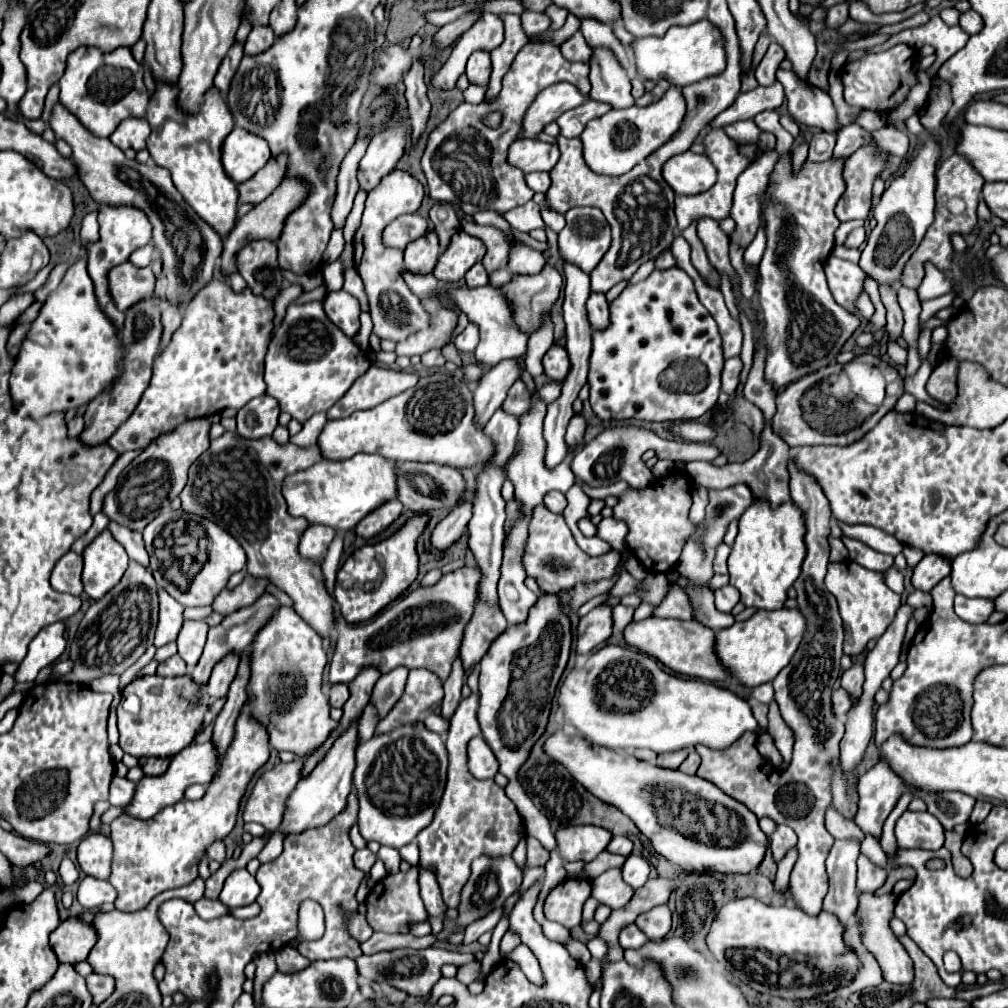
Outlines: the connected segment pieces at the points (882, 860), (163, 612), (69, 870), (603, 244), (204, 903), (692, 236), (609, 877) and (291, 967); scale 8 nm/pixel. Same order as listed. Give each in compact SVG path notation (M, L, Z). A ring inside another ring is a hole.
M864 836L864 842L862 842L862 854L866 854L874 864L886 868L886 854L880 846L880 840L876 840L876 836Z
M158 588L158 598L160 598L160 622L156 628L156 640L154 646L164 646L172 640L176 640L180 628L182 628L182 610L184 606L178 604L164 588Z
M67 856L61 862L58 875L66 886L72 885L79 878L79 872L75 864Z
M572 208L566 214L566 226L558 234L562 260L592 272L610 248L610 228L598 208Z
M200 898L198 902L194 902L194 908L198 916L204 920L214 920L214 918L222 918L224 914L230 914L230 908L226 908L226 904L210 898Z
M696 224L688 226L682 236L688 240L688 244L692 246L692 264L694 268L700 272L702 278L708 280L708 286L714 288L714 290L720 290L720 274L712 268L712 264L708 262L708 256L704 252L704 246L700 242L700 238L696 236Z
M611 868L593 879L591 896L610 908L620 908L630 902L634 890L622 880L621 868Z
M284 946L282 950L276 952L276 964L280 972L298 972L298 970L304 970L310 964L310 960L302 956L296 948Z

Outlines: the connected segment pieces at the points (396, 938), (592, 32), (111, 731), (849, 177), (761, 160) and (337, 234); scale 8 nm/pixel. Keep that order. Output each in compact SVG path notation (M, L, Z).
M374 932L364 944L364 954L374 954L380 950L394 950L394 948L426 948L432 944L432 936L416 938L412 934L386 934L386 932Z
M584 18L582 20L582 34L584 34L584 38L586 38L586 42L588 42L588 46L602 46L602 48L612 48L612 52L616 52L616 56L618 56L618 60L620 60L620 66L622 68L630 68L632 64L630 64L630 60L628 60L628 56L626 56L626 50L624 50L624 46L620 44L620 40L614 36L614 30L612 30L612 26L610 24L602 24L602 22L598 22L598 20L592 20L592 18Z
M112 710L108 717L108 741L110 745L118 744L119 732L117 728L116 711Z
M870 138L870 142L866 142L864 146L860 146L854 154L850 154L846 158L846 164L844 164L844 182L846 182L846 190L844 194L840 196L838 204L836 204L836 218L840 222L848 222L848 220L866 220L870 210L872 210L872 186L874 186L874 180L878 176L884 176L884 172L890 168L890 152L880 148L876 138Z
M774 150L764 152L738 178L730 212L736 228L730 234L730 242L738 244L742 250L748 248L748 244L756 236L756 230L760 228L760 192L764 192L764 188L768 186L768 176L776 166L776 158L778 154Z
M342 229L333 230L330 236L328 246L323 256L323 268L330 262L337 260L344 249L345 240L343 238Z

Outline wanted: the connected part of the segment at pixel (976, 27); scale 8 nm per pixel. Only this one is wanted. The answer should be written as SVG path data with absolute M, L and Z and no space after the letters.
M968 10L968 12L964 12L964 14L960 16L960 28L962 28L966 34L976 34L976 32L980 32L982 26L984 26L984 20L982 20L982 16L980 16L978 12L974 12L974 10Z

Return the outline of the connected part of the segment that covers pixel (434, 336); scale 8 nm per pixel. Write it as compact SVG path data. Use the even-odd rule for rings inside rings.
M430 296L428 300L422 300L424 310L430 316L430 326L414 332L408 336L408 340L402 340L396 344L396 354L398 356L414 356L414 354L424 354L428 350L442 350L446 344L452 342L454 330L458 326L458 314L454 308L444 306L438 296Z

